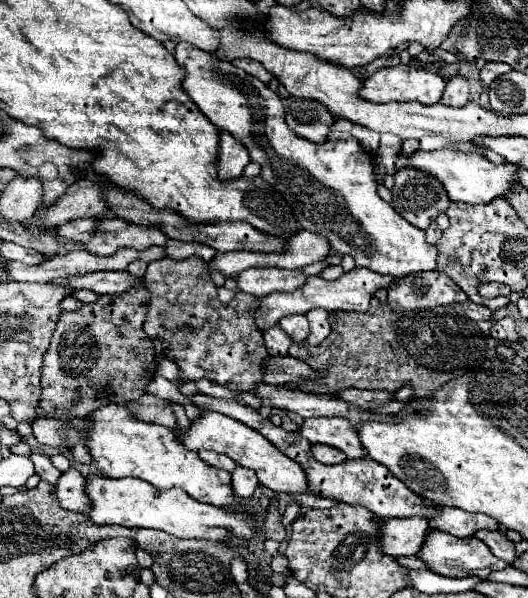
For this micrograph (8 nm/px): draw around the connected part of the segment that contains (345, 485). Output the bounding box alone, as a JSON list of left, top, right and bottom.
[188,393,442,517]

